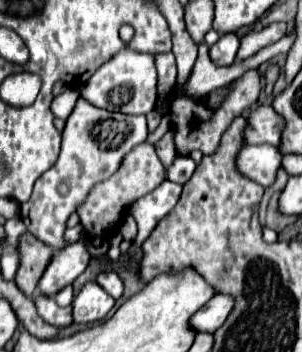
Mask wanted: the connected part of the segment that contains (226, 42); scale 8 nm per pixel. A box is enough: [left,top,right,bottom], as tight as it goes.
[210,34,238,66]

